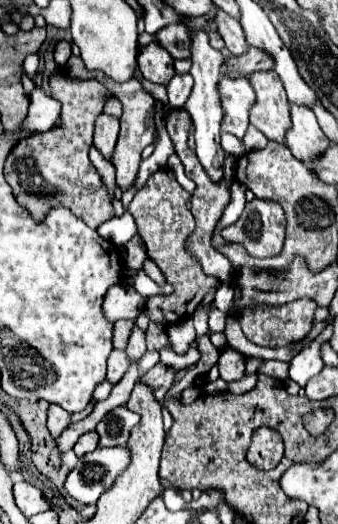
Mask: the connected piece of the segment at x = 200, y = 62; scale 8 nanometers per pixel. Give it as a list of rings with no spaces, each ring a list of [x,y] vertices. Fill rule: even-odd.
[[[190,28],[190,38],[192,38],[192,70],[190,74],[194,76],[194,90],[190,98],[184,104],[184,110],[190,112],[194,120],[194,138],[196,138],[196,154],[206,172],[210,174],[212,180],[220,180],[224,170],[224,150],[220,146],[220,122],[222,122],[222,106],[220,106],[220,92],[218,92],[218,82],[220,82],[220,66],[224,64],[224,56],[220,50],[214,50],[208,40],[208,32],[204,28],[192,30]]]

